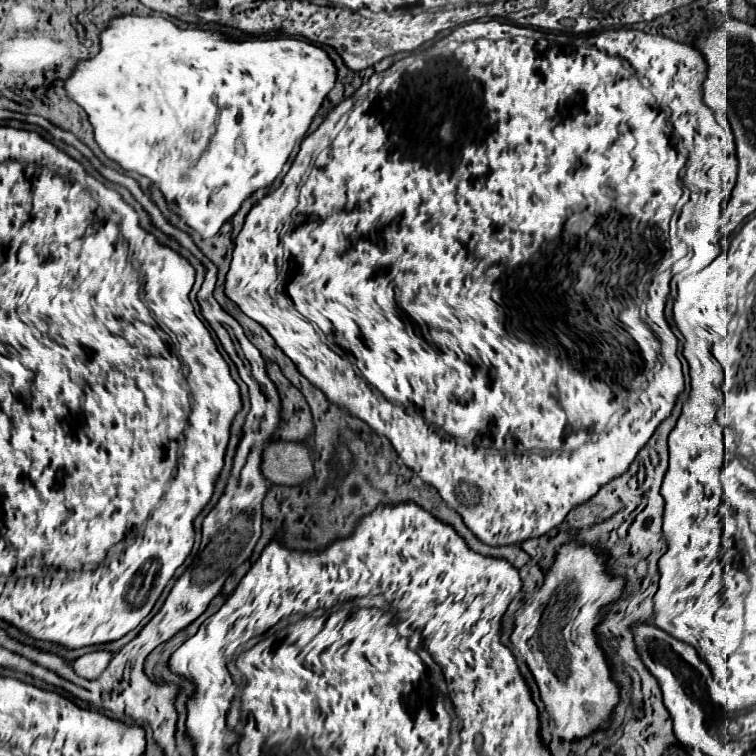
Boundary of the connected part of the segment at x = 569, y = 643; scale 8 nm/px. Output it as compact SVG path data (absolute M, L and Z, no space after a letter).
M564 545L558 549L556 563L546 573L544 587L516 613L516 627L510 639L534 673L540 697L554 719L554 733L562 739L604 729L619 702L618 687L608 683L612 677L606 657L596 643L594 627L600 621L598 613L602 607L618 599L622 587L620 577L606 575L604 557L596 549Z

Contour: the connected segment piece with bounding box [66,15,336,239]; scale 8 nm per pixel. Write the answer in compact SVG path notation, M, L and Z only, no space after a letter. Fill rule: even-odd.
M126 15L126 17L112 19L108 29L102 31L102 35L100 35L100 45L102 45L100 53L96 57L88 59L88 61L78 63L78 67L74 69L72 77L66 83L66 93L88 113L88 119L94 127L96 141L98 141L100 149L106 153L106 157L116 161L126 171L136 171L136 173L148 177L164 193L168 203L174 201L176 213L190 227L200 231L200 235L204 239L208 239L208 237L212 237L220 231L224 221L228 221L240 209L242 201L248 199L250 193L270 185L278 177L278 173L282 171L282 167L284 167L288 155L292 153L294 145L298 143L300 137L304 137L304 133L310 127L312 117L320 109L324 97L334 87L336 67L322 49L318 49L318 47L314 47L306 41L298 41L298 39L292 39L292 37L278 37L278 39L250 39L250 41L240 41L238 43L238 41L228 41L220 33L214 33L214 31L200 31L197 26L180 29L172 21L168 21L167 18L169 17L166 15ZM240 135L242 135L242 143L244 143L244 153L242 155L238 155L236 149L234 149L236 137L240 137Z

